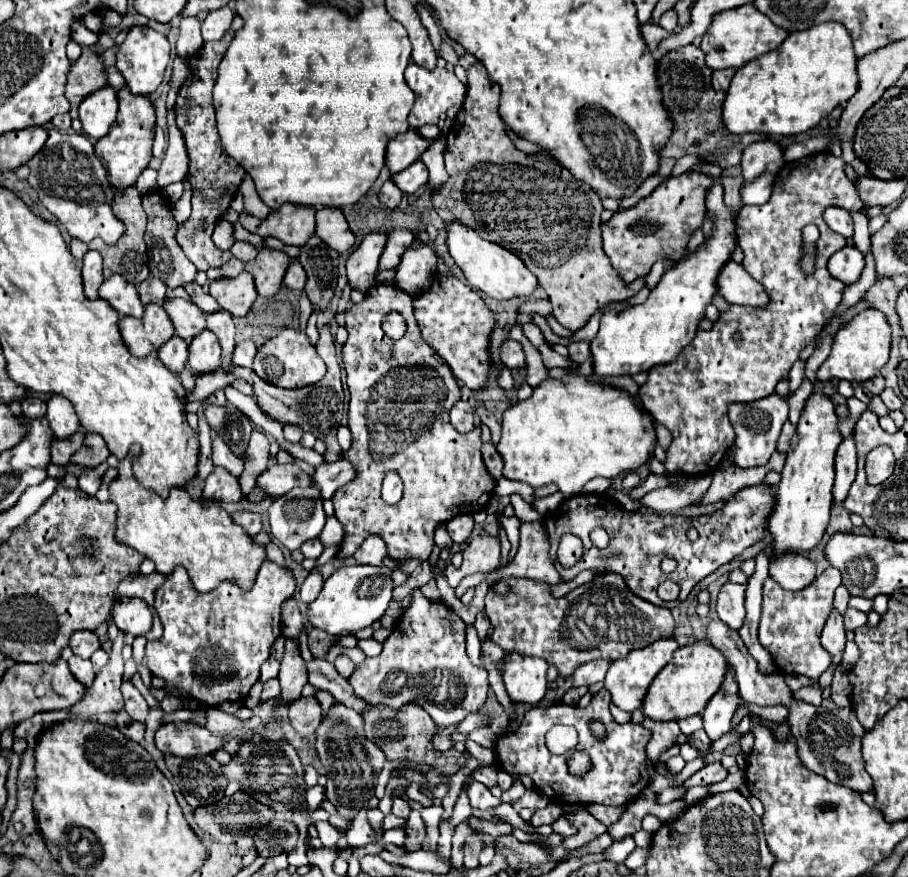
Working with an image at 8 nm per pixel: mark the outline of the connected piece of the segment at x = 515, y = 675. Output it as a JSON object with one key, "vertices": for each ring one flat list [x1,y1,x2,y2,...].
{"vertices":[[511,652,511,656,503,658,503,684,513,702,539,702,547,692,547,662,537,656,519,656,517,652]]}

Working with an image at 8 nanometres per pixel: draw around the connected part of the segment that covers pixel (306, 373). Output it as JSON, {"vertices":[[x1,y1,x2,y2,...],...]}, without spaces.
{"vertices":[[283,328,283,330,279,330,279,334,275,338,271,338,267,344,263,344,259,348,255,362,253,362,253,370,259,378,263,378,269,384,275,384,279,388,303,388,303,386,315,384,325,374,327,368,303,330]]}

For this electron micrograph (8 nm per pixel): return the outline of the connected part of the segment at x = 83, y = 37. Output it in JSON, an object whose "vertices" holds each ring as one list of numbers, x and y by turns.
{"vertices":[[75,22,73,24,73,40,79,44,79,46,91,46,97,42,97,36,93,32,89,32,83,22]]}

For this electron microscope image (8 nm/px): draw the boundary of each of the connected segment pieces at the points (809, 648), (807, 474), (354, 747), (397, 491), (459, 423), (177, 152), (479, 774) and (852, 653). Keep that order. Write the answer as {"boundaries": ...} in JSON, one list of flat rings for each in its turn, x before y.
{"boundaries":[[[829,566,821,576,817,576,817,580,813,580,807,588,799,592,783,590,779,584,775,584,773,578,767,578,763,582,763,610,761,610,761,620,759,620,759,642,771,654,781,674,807,676,811,684,817,684,819,676,829,668,831,658,821,648,819,632,823,630,823,624,827,622,831,614,835,588,841,585,841,580,839,570]],[[813,392,805,402,805,408,803,408,799,424,797,424,797,434,791,440,791,448,787,452,787,464,781,472,781,484,777,486,777,504,769,518,769,532,773,538,775,554,805,552,805,550,815,548,819,544,819,540,823,538,823,532,829,524,831,506,833,506,831,488,833,488,833,480,835,480,835,452,841,442,843,442,843,436,839,432,839,418,835,414,835,404,831,402,831,398,827,394]],[[333,704,317,728,315,750,327,770,327,800,343,818,355,818,357,812,367,808,369,800,375,796,377,774,385,764,385,754,375,744,371,744,363,732,361,714,343,704]],[[387,472,385,480,383,480,383,492,391,498,397,498,403,494,403,482,399,478,397,472]],[[459,400,459,404,455,404,455,406,451,408,449,416,451,416,453,428,455,428,457,432,461,432,461,434,471,432,473,426,475,426,475,412,473,412,473,408,469,406,469,402]],[[167,112,167,126,169,126,169,148,163,156,163,164,159,168,159,186,167,186,171,182,181,182,187,176,189,160,187,150,183,144,183,136,175,124,175,112]],[[477,768,477,770,473,770,473,774,471,774,477,782,481,782,481,784,485,784,487,788,491,788,491,786,495,786,497,784,497,770,495,768]],[[847,641,843,651,841,664,837,668,841,668,847,674,856,664,860,657,860,651,854,641]]]}

